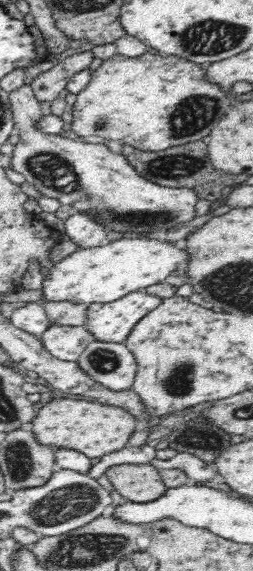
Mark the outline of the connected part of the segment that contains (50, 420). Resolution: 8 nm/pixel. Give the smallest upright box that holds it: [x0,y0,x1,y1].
[31,399,136,458]

